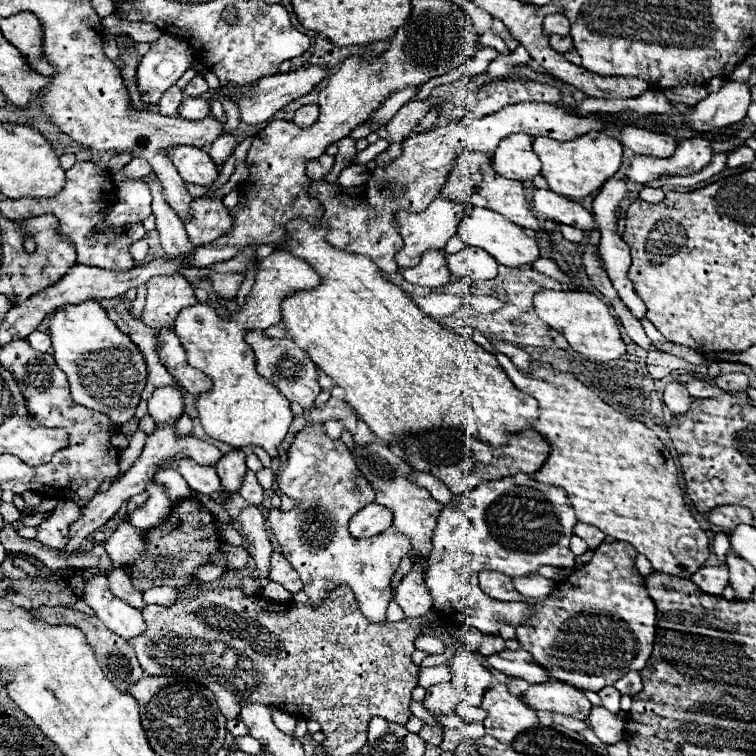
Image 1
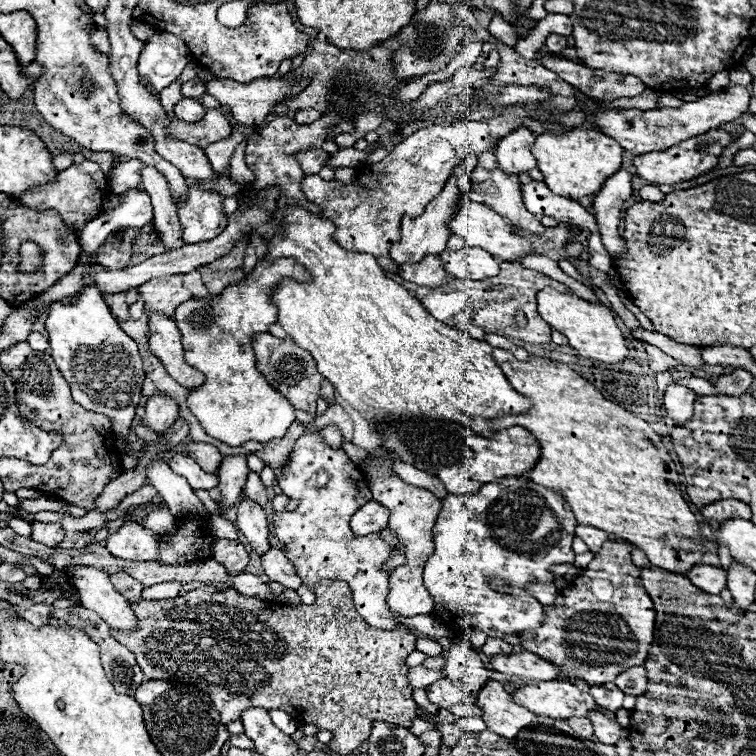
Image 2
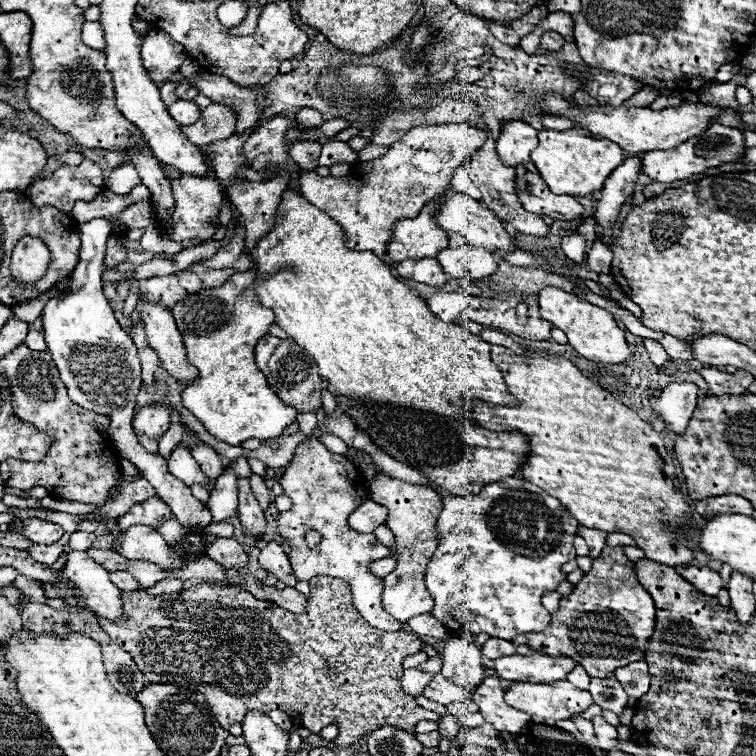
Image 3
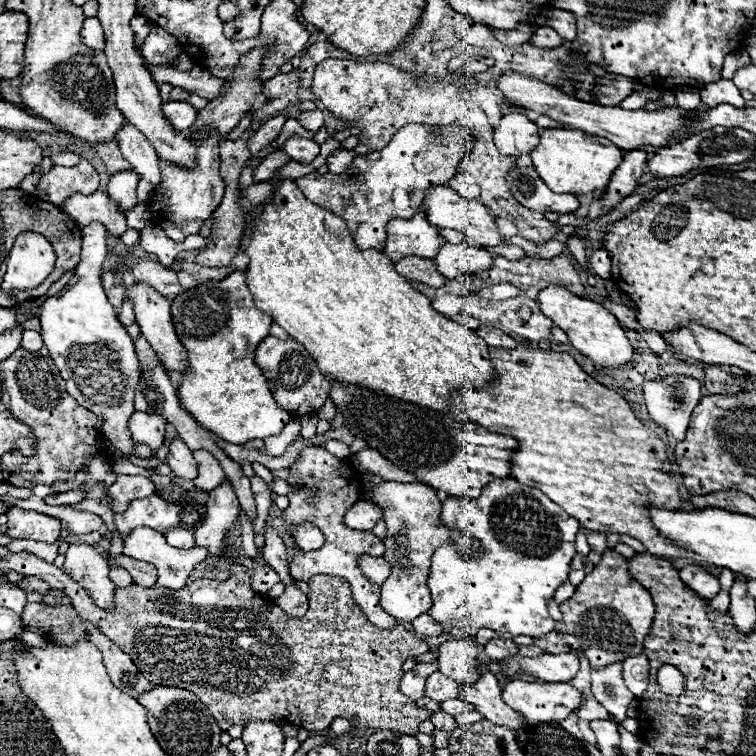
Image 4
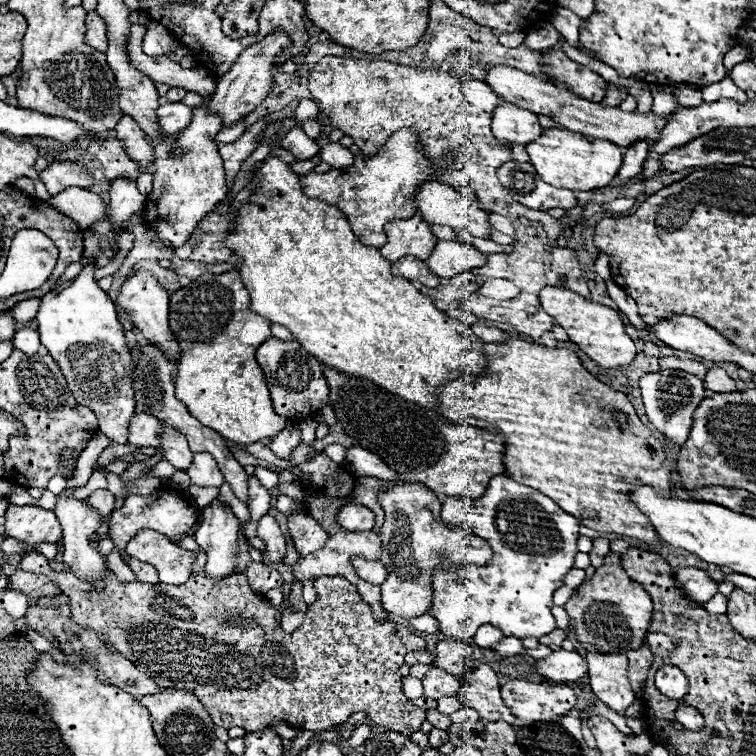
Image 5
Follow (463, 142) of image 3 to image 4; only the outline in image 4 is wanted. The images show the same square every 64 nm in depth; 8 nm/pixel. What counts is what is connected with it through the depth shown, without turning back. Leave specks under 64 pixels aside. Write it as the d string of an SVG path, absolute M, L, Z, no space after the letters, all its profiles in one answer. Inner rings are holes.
M406 124L394 134L394 138L382 150L370 152L366 156L356 156L352 166L348 170L344 170L342 174L328 172L322 176L318 172L312 172L312 174L298 178L296 184L300 186L300 190L304 192L304 196L308 200L318 202L324 208L330 208L334 214L338 214L346 220L358 248L382 250L386 244L386 224L392 218L412 218L418 212L426 190L434 188L434 186L444 186L454 176L460 158L470 148L472 148L472 134L466 128L450 126L450 128L434 130L434 128L426 128L420 124Z

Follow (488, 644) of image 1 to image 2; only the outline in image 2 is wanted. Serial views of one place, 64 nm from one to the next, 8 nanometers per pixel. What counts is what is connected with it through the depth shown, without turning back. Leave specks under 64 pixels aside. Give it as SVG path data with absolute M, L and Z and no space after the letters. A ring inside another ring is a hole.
M488 638L486 640L486 644L482 646L482 654L486 654L488 658L492 658L492 656L498 656L498 654L502 654L502 652L512 652L512 646L508 644L508 642L504 642L504 640L500 640L500 638Z

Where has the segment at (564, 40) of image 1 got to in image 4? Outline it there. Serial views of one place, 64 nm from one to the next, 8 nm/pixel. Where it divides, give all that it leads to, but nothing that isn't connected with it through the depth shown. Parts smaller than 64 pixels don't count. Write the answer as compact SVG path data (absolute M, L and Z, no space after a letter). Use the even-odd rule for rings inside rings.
M540 26L534 36L530 38L530 44L532 46L538 46L538 48L558 48L564 40L550 28L550 26Z

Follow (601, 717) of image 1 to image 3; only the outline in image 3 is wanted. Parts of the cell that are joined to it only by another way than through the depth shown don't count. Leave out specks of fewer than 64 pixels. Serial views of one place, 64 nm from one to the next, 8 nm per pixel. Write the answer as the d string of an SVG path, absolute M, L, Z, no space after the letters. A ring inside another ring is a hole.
M594 718L594 732L596 732L596 738L598 738L599 748L604 752L608 752L610 748L618 744L616 726L608 724L604 718Z

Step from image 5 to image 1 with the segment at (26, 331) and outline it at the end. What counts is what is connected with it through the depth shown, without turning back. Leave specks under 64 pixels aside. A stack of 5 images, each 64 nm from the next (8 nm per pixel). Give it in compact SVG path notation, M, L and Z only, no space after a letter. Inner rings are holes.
M34 330L30 336L28 336L28 342L32 348L40 350L40 352L48 352L50 350L50 336L46 332L38 332Z

